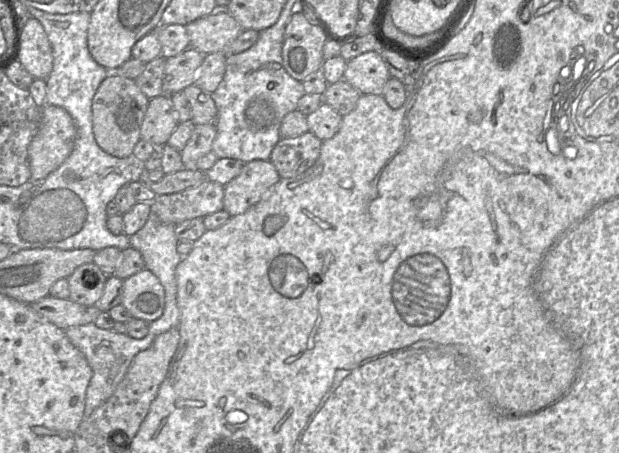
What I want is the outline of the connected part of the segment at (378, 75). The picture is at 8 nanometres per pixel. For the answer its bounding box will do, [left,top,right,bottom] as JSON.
[344,49,391,95]

